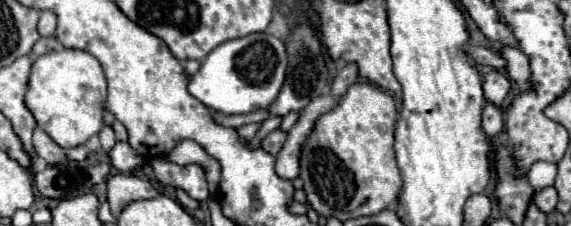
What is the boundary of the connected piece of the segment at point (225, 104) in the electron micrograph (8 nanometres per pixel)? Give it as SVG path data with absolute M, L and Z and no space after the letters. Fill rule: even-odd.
M253 33L221 43L201 63L201 69L189 81L189 93L205 107L227 113L251 113L269 107L285 81L287 51L285 43L269 33Z

